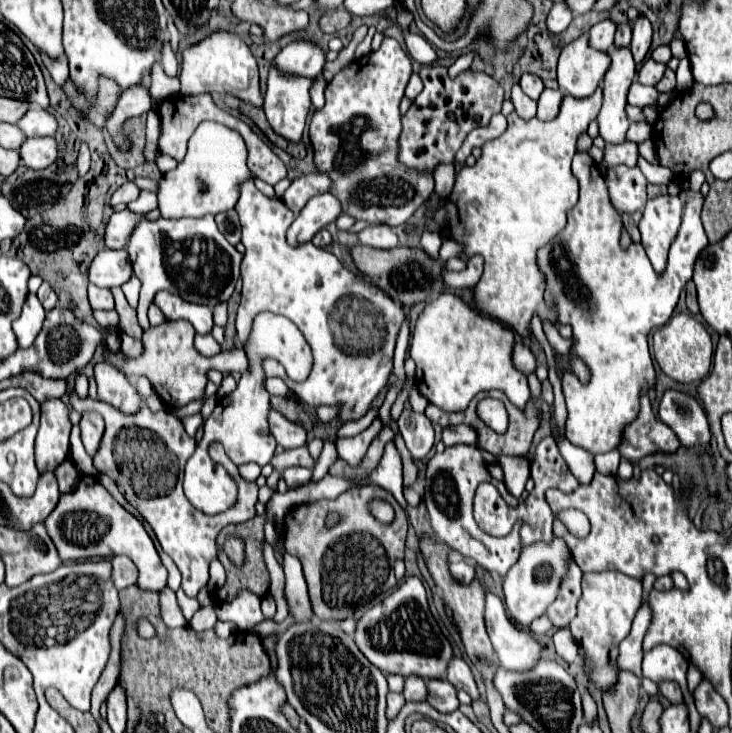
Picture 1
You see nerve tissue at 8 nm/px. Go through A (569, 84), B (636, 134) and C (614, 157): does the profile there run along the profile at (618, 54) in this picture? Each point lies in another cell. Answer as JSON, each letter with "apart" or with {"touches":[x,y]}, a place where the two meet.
{"A":{"touches":[607,68]},"B":{"touches":[627,130]},"C":{"touches":[615,143]}}

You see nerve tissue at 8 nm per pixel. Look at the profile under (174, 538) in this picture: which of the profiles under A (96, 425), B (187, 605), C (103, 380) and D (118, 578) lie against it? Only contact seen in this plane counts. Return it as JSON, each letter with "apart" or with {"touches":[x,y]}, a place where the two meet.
{"A":{"touches":[103,430]},"B":{"touches":[186,593]},"C":{"touches":[120,410]},"D":"apart"}

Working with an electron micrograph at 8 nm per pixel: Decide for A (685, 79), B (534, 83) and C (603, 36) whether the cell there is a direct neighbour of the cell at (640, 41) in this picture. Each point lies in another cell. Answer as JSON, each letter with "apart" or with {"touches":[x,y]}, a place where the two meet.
{"A":"apart","B":"apart","C":"apart"}

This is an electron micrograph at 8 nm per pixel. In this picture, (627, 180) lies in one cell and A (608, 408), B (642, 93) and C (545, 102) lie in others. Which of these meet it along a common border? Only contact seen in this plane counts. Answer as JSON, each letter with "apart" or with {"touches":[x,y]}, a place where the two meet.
{"A":{"touches":[610,199]},"B":"apart","C":"apart"}

